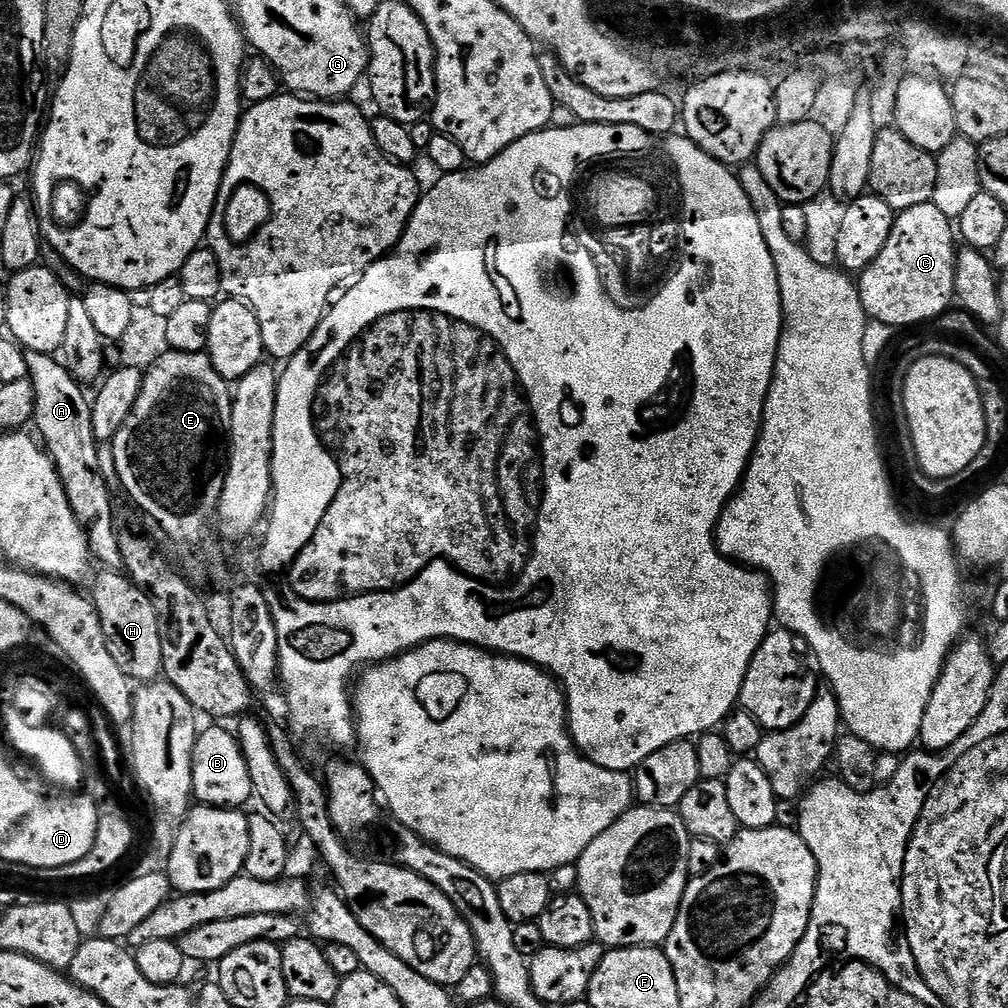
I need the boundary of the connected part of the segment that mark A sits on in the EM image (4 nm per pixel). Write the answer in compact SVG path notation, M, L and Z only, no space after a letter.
M25 351L28 377L35 390L34 428L42 436L45 451L52 459L76 521L87 534L93 559L105 571L125 573L125 563L118 546L118 528L114 526L114 510L108 492L109 484L101 474L101 451L93 434L91 399L65 365L51 353Z

